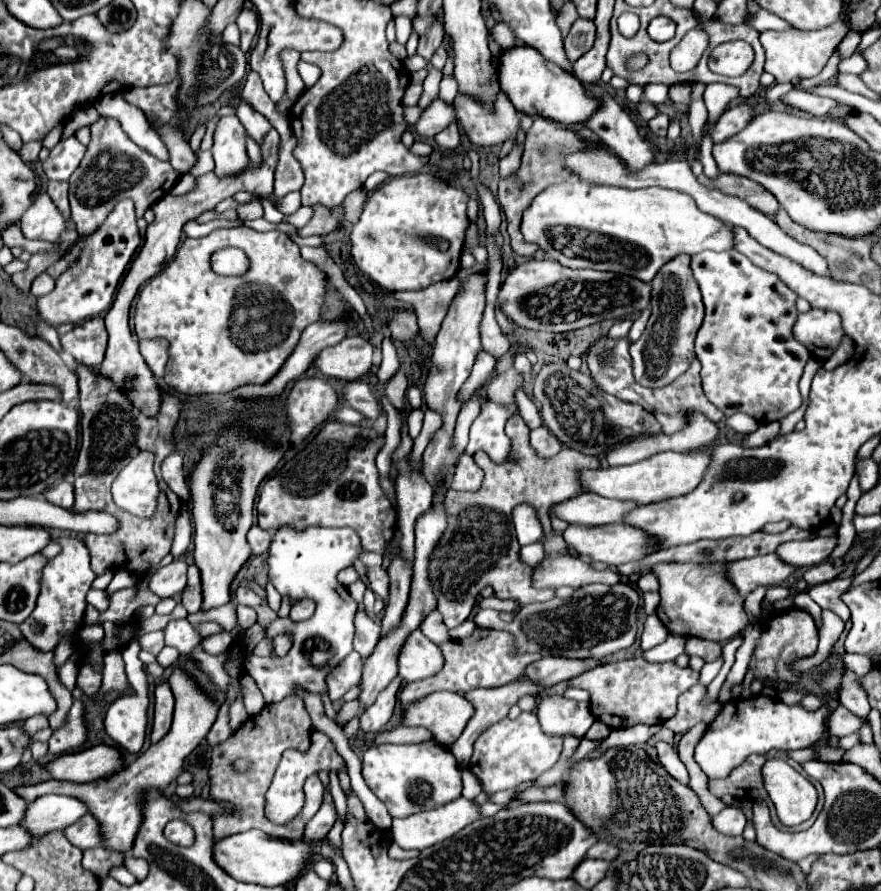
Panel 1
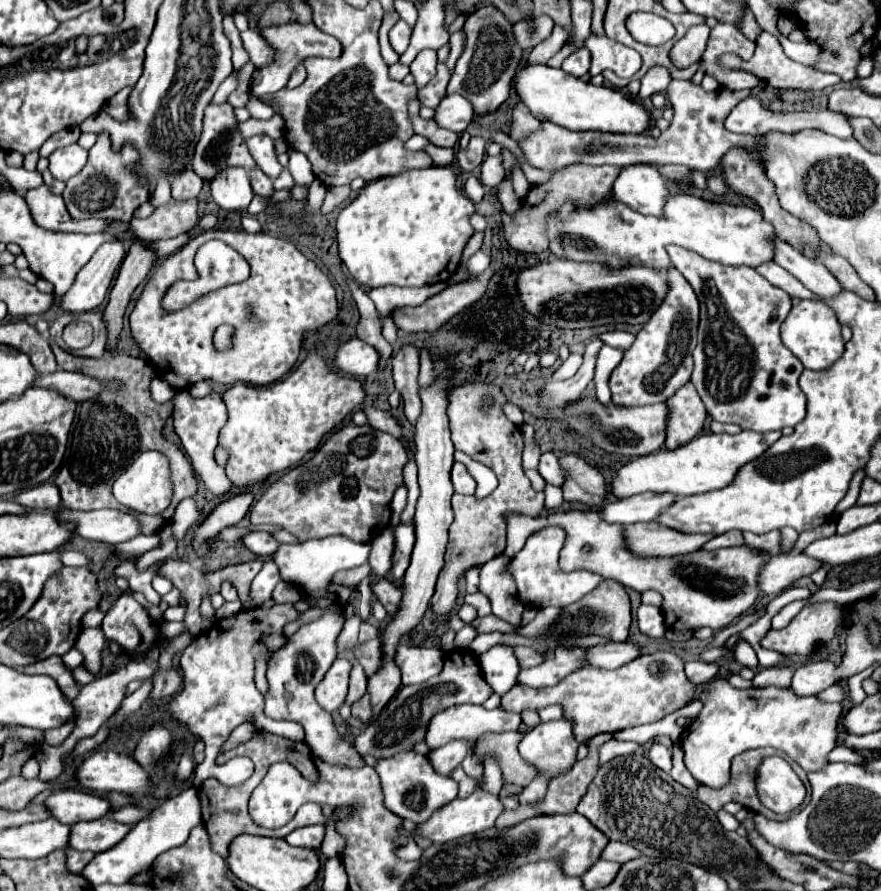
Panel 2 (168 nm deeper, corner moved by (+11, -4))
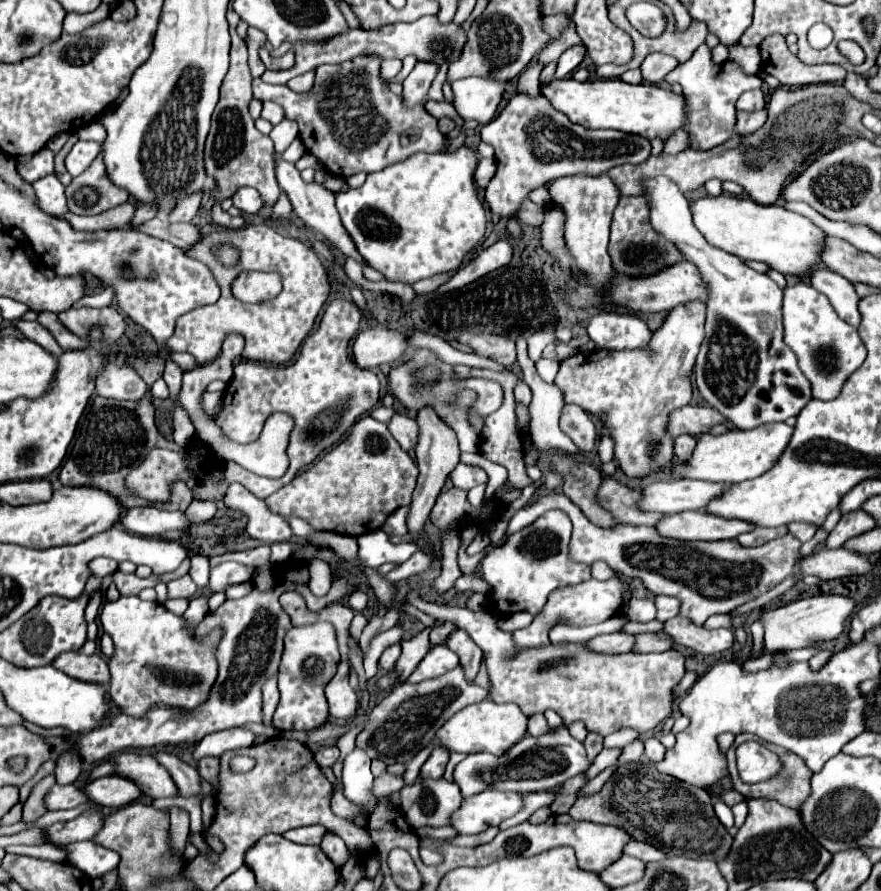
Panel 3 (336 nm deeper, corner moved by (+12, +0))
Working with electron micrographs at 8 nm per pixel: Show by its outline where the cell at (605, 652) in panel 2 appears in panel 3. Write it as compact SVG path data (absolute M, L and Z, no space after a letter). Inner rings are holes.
M658 631L658 633L636 635L634 651L636 653L650 653L650 651L668 651L670 647L674 647L674 639L668 633Z

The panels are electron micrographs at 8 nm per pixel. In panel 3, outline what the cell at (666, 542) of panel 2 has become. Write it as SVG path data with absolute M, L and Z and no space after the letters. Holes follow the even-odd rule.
M682 511L674 515L666 515L656 529L664 537L680 539L680 541L722 541L736 539L742 533L756 529L748 521L740 519L724 519L706 511Z

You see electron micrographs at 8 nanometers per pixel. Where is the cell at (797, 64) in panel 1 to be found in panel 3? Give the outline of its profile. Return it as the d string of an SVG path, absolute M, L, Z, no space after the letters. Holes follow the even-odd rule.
M782 35L766 37L760 45L764 59L764 71L774 75L782 85L810 85L810 83L836 83L844 81L846 71L840 65L806 65L794 53L790 53Z

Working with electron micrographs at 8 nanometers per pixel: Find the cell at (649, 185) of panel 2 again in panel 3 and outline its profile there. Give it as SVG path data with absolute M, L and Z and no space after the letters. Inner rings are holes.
M666 177L644 181L650 199L652 227L672 241L700 269L708 285L706 339L702 341L694 379L700 395L738 429L786 421L812 399L810 383L798 369L796 355L782 339L782 289L764 273L746 267L738 257L710 245L694 227L690 203Z

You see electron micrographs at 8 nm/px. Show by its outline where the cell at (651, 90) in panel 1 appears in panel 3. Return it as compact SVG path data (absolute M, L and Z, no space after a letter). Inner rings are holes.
M650 53L650 57L646 57L642 61L640 69L642 69L642 77L646 83L660 83L666 77L666 73L670 73L676 65L678 65L678 61L670 55Z

